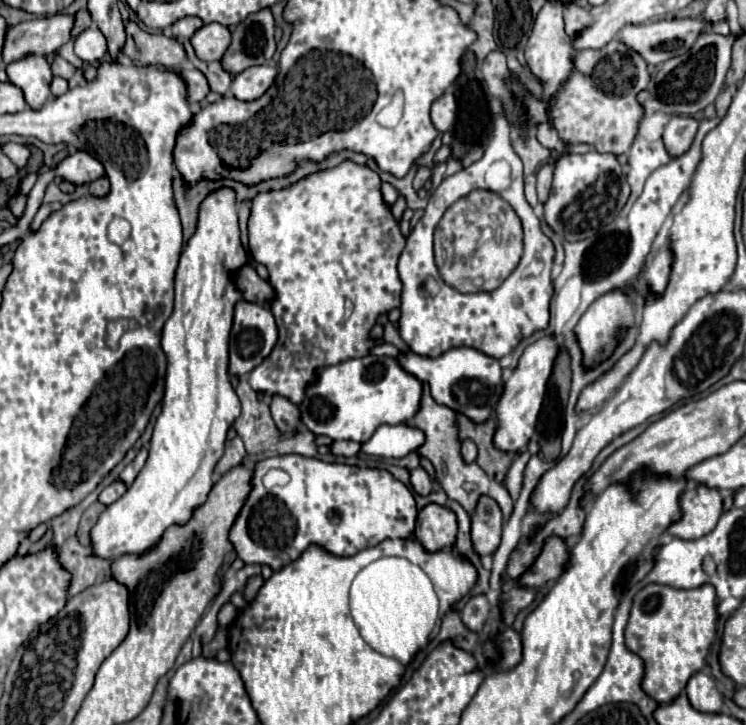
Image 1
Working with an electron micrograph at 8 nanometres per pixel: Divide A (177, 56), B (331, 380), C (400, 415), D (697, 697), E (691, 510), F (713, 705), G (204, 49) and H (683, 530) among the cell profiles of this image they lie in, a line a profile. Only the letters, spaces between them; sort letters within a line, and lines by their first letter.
A
B C
D F
E H
G

